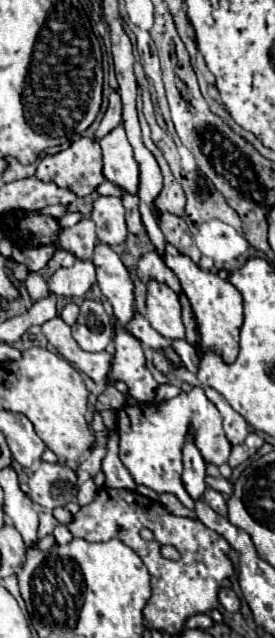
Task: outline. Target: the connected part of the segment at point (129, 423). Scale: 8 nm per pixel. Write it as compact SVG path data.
M194 387L190 393L180 393L178 397L158 405L158 403L138 403L132 407L122 407L118 411L118 433L120 433L120 461L130 471L138 485L146 485L156 493L176 495L188 509L194 509L194 500L186 492L182 483L182 448L186 429L196 431L196 447L200 449L206 463L222 465L228 461L232 445L224 437L222 417L216 405L204 395L202 387Z

